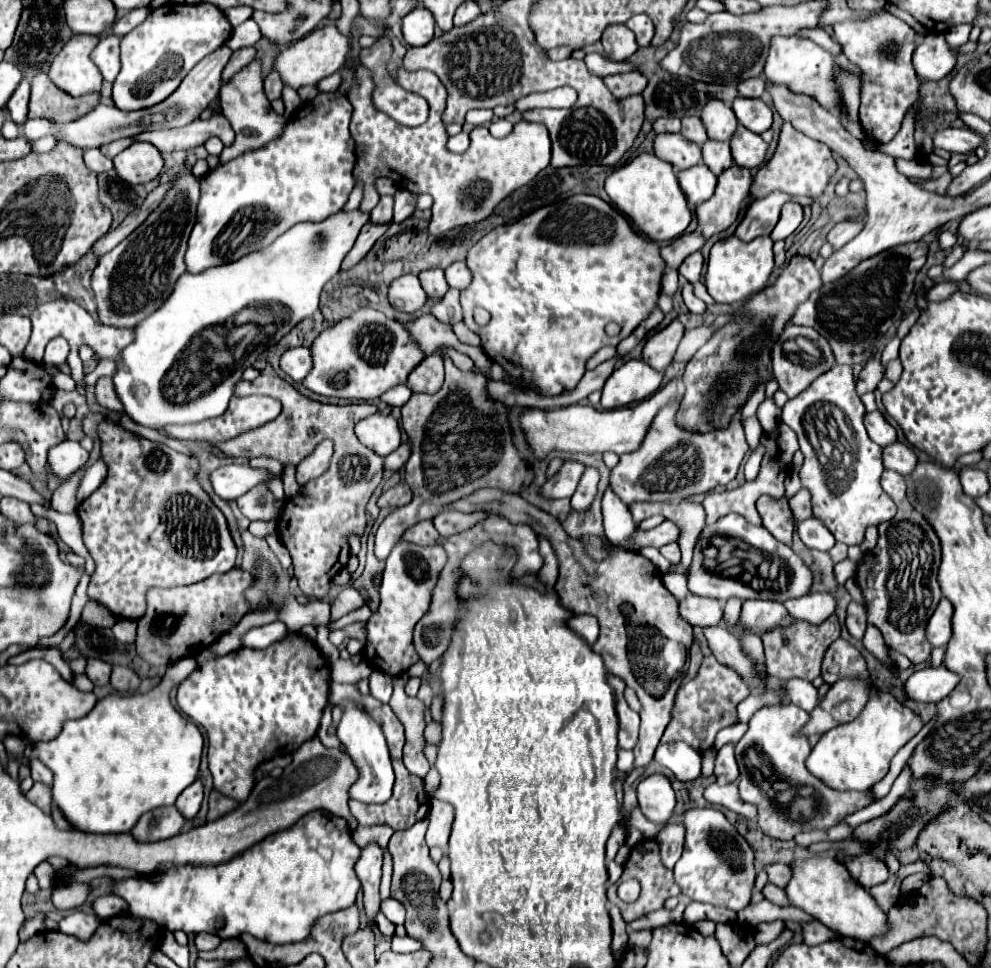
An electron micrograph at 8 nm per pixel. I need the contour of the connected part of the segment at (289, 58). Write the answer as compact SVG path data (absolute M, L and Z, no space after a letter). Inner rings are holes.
M324 26L324 28L318 28L312 34L304 36L302 40L292 42L286 50L282 50L276 56L272 70L276 70L280 74L282 84L298 90L308 84L318 84L322 78L338 72L346 62L346 52L348 52L348 38L342 36L336 26Z

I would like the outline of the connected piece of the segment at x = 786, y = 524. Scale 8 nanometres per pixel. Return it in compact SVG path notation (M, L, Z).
M760 496L756 502L756 510L764 522L764 528L780 542L792 544L792 532L794 532L794 518L788 506L788 500L774 500L770 496Z

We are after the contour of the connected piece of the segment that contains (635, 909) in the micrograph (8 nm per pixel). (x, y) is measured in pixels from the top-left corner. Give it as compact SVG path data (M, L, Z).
M642 840L638 846L632 848L630 858L628 858L626 864L624 864L624 874L622 874L620 882L626 882L626 880L630 880L630 878L634 878L634 880L640 882L642 892L640 892L640 898L638 898L636 902L622 902L622 900L616 902L616 906L620 908L622 918L624 918L626 922L632 922L632 920L636 920L636 918L640 918L640 916L644 916L644 914L648 914L648 912L654 912L654 910L662 908L664 902L666 902L670 896L678 896L678 894L680 894L680 888L678 888L676 882L674 882L672 870L664 868L664 864L660 862L660 850L658 850L658 844L656 844L654 840Z

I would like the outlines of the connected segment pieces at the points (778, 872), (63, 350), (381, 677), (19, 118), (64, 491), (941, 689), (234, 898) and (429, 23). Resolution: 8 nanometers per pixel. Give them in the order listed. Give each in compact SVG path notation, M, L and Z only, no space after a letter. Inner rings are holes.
M776 862L772 866L764 866L764 870L768 874L768 882L776 884L780 888L784 888L788 884L788 880L790 880L790 868L784 866L784 864L780 864L780 862Z
M54 338L54 340L48 342L48 346L46 346L44 362L46 362L46 364L52 364L52 366L60 366L60 364L66 362L68 352L70 352L68 342L66 342L64 338Z
M374 670L368 680L370 680L370 694L386 704L392 696L392 676L384 674L382 670Z
M22 78L20 86L14 90L12 98L8 100L10 116L20 126L28 120L28 98L30 98L30 82L26 78Z
M86 468L74 472L64 484L60 484L56 488L56 492L52 494L52 508L56 512L76 512L78 508L78 500L76 500L76 490L80 486L80 480L84 476Z
M946 666L938 668L922 668L916 670L904 684L906 694L916 702L940 702L946 698L956 684L960 682L960 676L950 672Z
M314 810L288 830L270 834L256 846L244 850L244 854L222 862L220 866L176 866L176 870L164 874L120 880L114 892L128 902L130 916L148 918L170 932L210 932L220 938L234 938L248 932L273 944L288 944L304 940L320 916L338 912L356 902L360 880L354 872L354 864L358 858L360 848L350 836L348 822L324 810Z
M426 8L408 12L402 20L402 34L408 46L424 46L434 38L434 18Z

